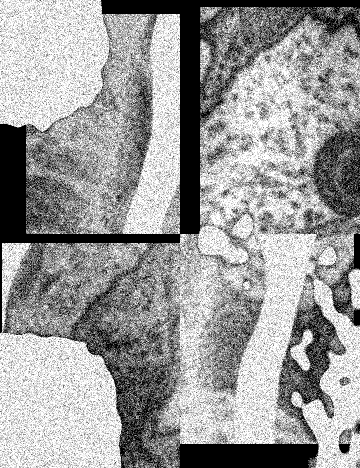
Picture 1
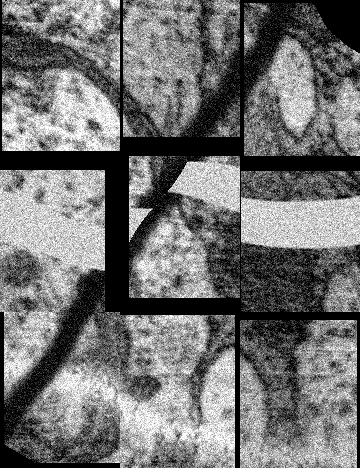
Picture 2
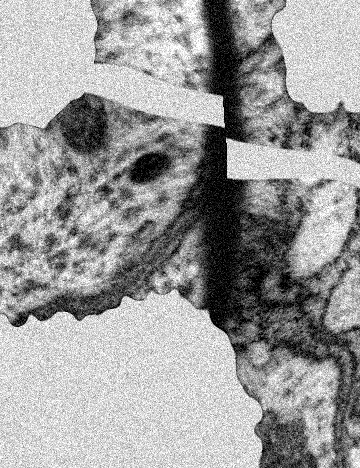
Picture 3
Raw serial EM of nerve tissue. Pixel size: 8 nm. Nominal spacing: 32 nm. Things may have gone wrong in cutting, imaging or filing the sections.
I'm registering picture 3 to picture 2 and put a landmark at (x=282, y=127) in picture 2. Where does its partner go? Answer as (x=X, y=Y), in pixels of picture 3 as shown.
(x=292, y=247)

